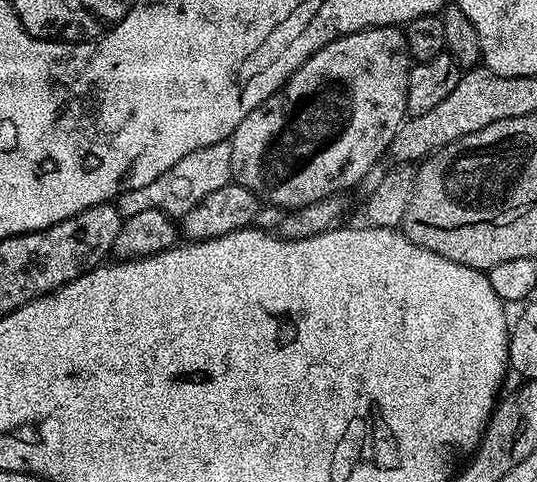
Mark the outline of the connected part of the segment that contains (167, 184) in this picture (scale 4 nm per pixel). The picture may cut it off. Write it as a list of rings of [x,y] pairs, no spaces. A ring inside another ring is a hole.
[[[231,142],[206,145],[206,149],[198,149],[178,165],[174,165],[166,173],[162,173],[156,180],[150,181],[150,185],[142,185],[142,189],[123,191],[118,196],[118,206],[121,216],[127,217],[134,213],[146,213],[147,211],[165,211],[173,217],[182,217],[190,213],[196,205],[206,197],[210,197],[216,189],[222,189],[227,183],[233,182],[232,169],[232,145]]]

